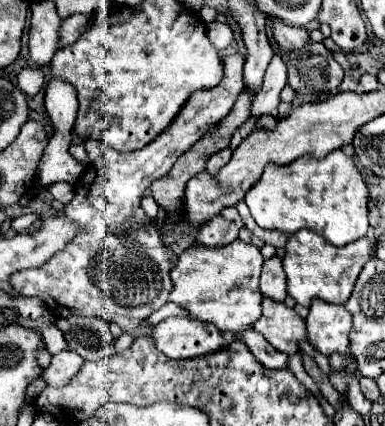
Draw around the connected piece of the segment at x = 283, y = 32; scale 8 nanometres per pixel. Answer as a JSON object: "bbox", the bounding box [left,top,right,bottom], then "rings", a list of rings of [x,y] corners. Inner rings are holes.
{"bbox":[268,17,344,97],"rings":[[[268,17],[270,25],[272,25],[272,35],[274,35],[274,41],[278,43],[280,47],[280,53],[282,53],[282,61],[286,63],[288,67],[288,83],[294,91],[298,91],[300,95],[316,95],[316,97],[322,97],[326,93],[332,93],[338,89],[340,81],[344,79],[344,69],[334,61],[332,53],[322,45],[322,43],[316,43],[308,37],[308,31],[302,29],[302,27],[292,27],[292,25],[286,25],[282,21],[278,21],[276,17]]]}

